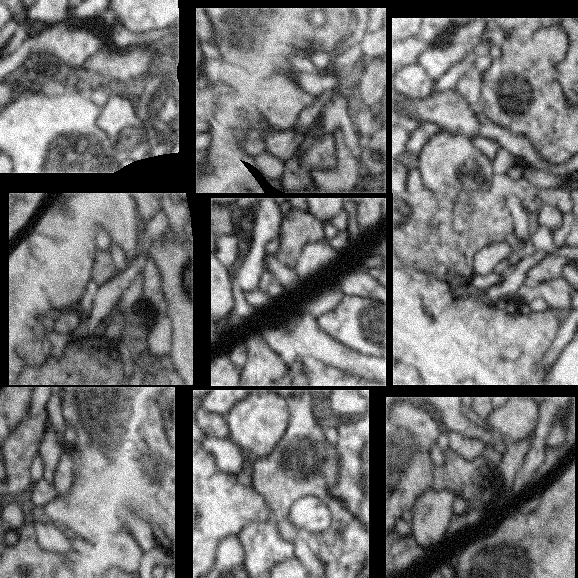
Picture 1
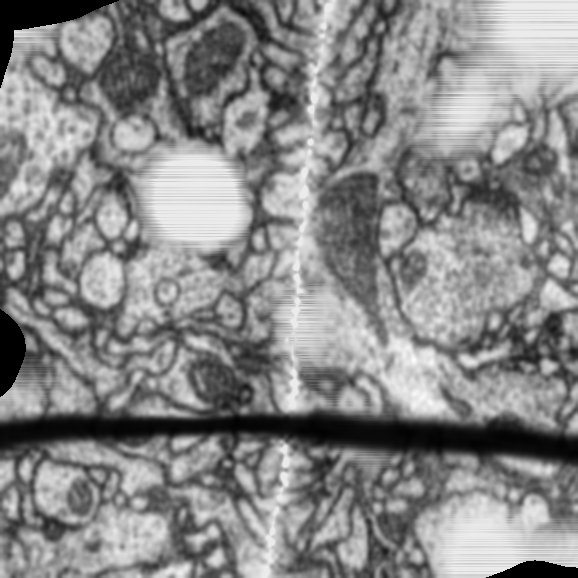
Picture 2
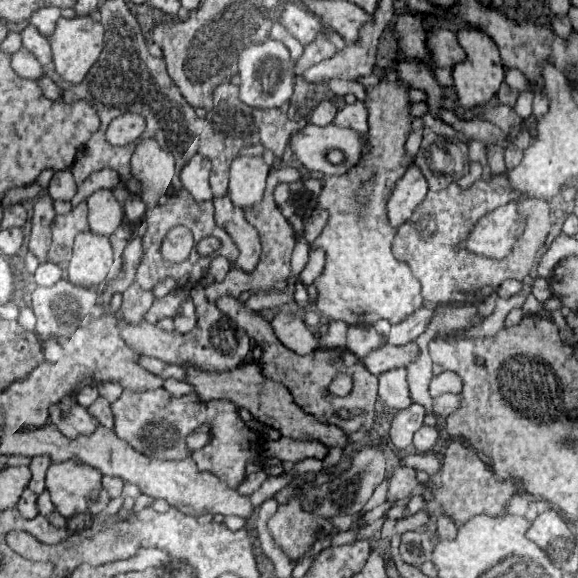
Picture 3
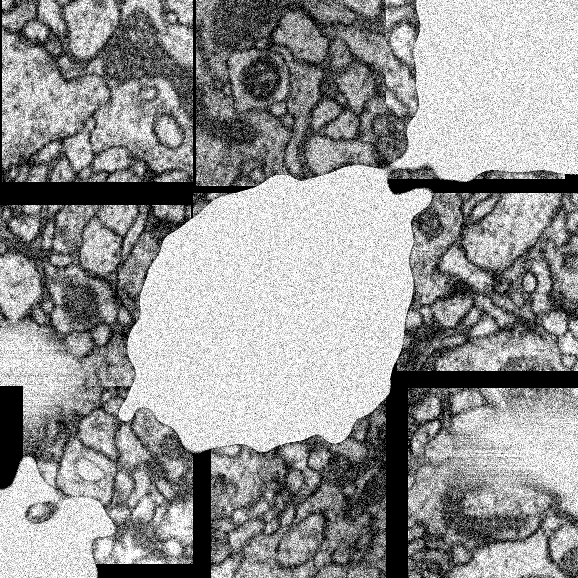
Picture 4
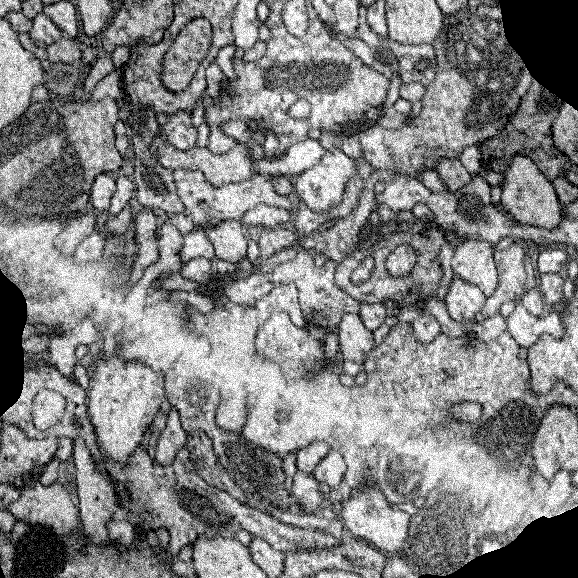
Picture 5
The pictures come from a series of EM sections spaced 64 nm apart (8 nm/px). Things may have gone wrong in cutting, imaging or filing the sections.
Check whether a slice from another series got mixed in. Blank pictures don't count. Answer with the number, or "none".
none

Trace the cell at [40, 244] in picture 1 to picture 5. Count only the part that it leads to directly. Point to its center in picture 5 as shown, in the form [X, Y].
[270, 561]

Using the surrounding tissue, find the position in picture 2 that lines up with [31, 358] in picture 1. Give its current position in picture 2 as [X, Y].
[427, 214]

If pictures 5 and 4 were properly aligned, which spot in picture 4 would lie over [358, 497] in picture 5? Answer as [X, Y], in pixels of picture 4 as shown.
[312, 70]

